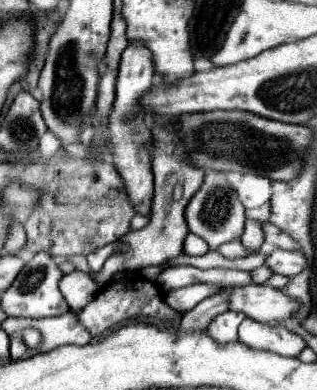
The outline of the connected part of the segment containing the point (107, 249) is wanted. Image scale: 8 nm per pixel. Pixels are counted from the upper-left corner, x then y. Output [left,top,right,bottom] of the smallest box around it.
[86,244,114,274]

